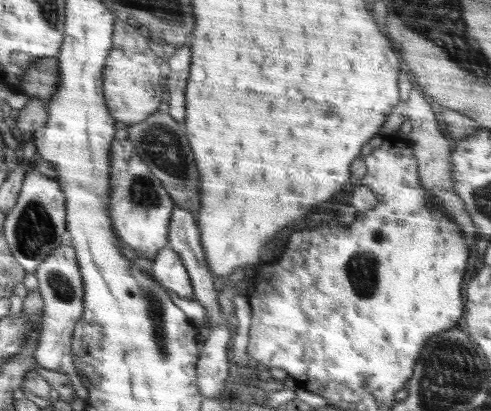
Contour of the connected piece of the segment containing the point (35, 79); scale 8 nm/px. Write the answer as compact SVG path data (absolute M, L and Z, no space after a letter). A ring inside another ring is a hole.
M56 56L39 58L29 66L21 80L21 91L31 98L39 98L49 105L53 90L59 84L59 61Z

